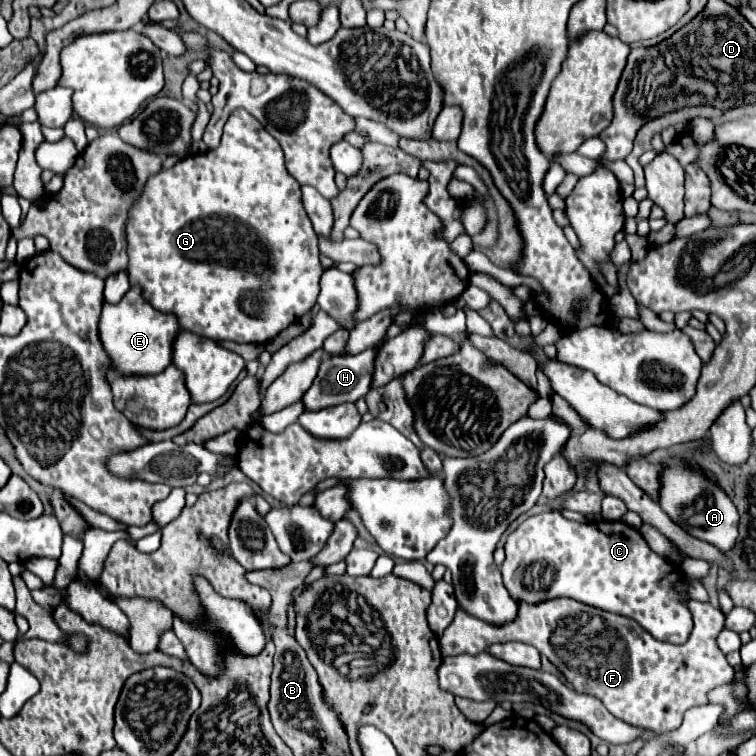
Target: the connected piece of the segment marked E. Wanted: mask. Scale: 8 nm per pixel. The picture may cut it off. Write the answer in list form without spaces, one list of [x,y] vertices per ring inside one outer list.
[[[138,285],[118,303],[104,303],[100,319],[100,337],[106,353],[110,355],[116,371],[122,375],[156,375],[172,363],[172,341],[180,333],[180,325],[174,315],[154,309],[144,297]]]

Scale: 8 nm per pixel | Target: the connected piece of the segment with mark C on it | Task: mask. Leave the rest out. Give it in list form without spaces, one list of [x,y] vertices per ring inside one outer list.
[[[544,511],[528,517],[508,535],[502,577],[508,593],[516,601],[540,603],[554,597],[570,597],[602,611],[612,611],[638,621],[652,637],[668,643],[684,643],[692,633],[692,613],[686,607],[688,593],[676,591],[676,583],[684,579],[678,563],[654,553],[638,529],[624,521],[568,521],[558,511]]]

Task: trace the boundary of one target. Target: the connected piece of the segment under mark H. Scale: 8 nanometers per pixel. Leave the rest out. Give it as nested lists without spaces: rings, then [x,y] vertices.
[[[378,345],[372,349],[366,349],[362,353],[356,353],[356,355],[340,355],[340,357],[326,355],[322,359],[320,371],[318,371],[312,387],[302,397],[306,409],[318,411],[318,409],[340,405],[340,403],[356,403],[360,397],[364,397],[372,387],[372,365],[374,365],[374,357],[376,357],[376,349],[378,349]]]

